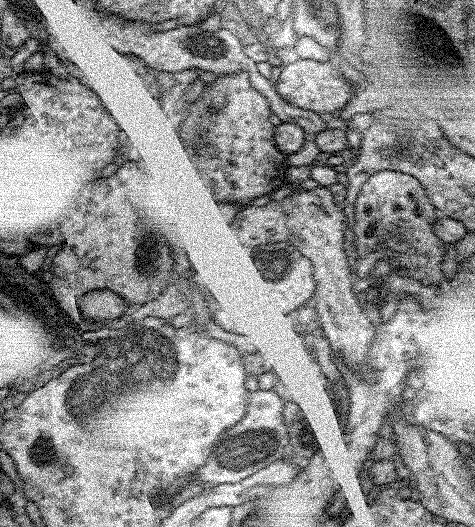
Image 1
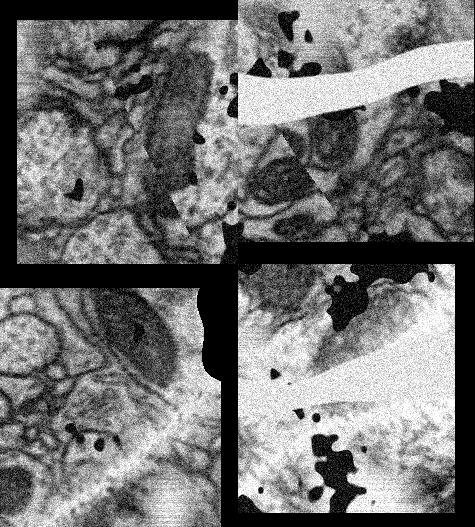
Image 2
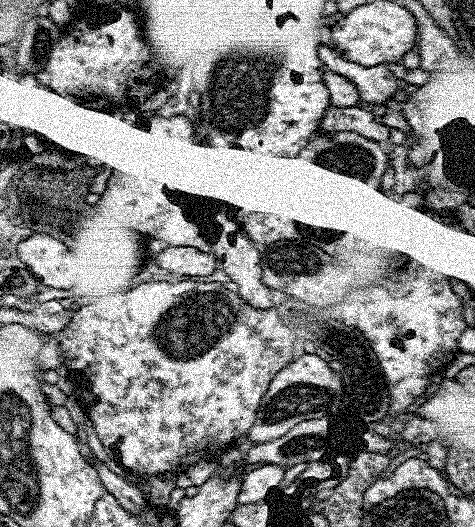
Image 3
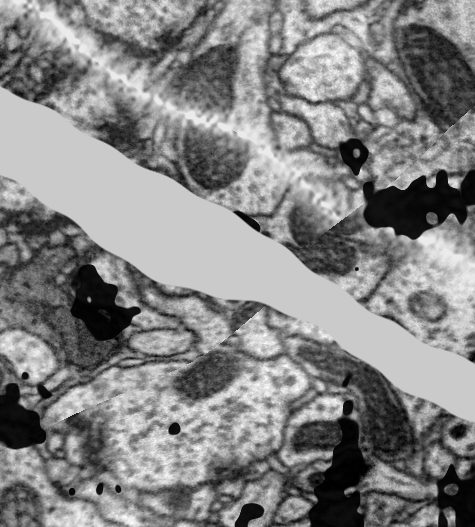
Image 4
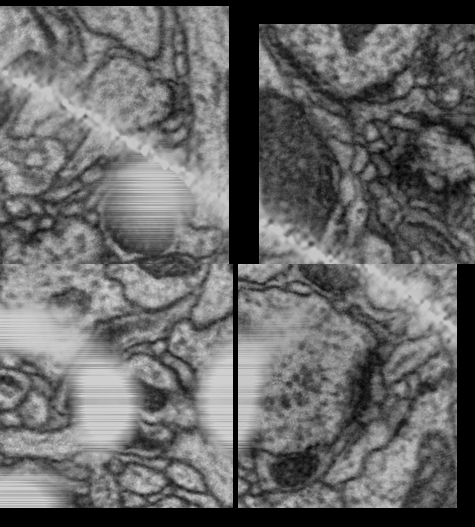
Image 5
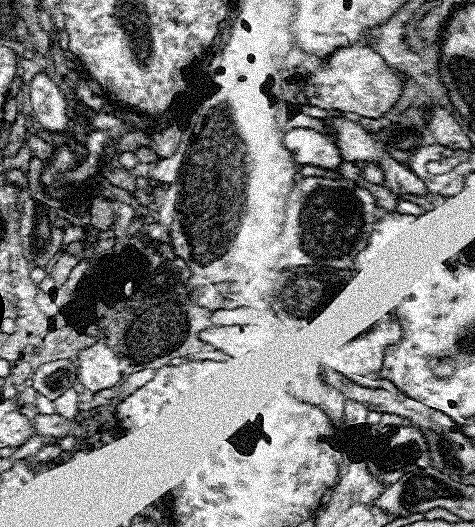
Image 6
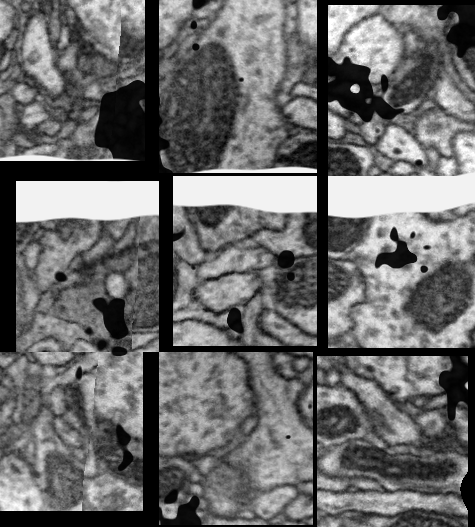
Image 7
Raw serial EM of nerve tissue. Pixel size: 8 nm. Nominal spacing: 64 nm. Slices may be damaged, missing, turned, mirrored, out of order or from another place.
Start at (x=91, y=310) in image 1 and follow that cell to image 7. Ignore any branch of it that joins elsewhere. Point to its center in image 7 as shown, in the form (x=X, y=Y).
(x=232, y=290)

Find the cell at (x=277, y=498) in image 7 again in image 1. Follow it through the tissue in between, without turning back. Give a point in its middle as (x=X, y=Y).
(x=212, y=526)

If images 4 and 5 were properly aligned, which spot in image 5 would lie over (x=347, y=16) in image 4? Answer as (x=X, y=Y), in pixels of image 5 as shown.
(x=109, y=40)

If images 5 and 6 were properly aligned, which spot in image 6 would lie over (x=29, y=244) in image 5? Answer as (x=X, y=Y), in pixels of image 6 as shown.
(x=472, y=282)

